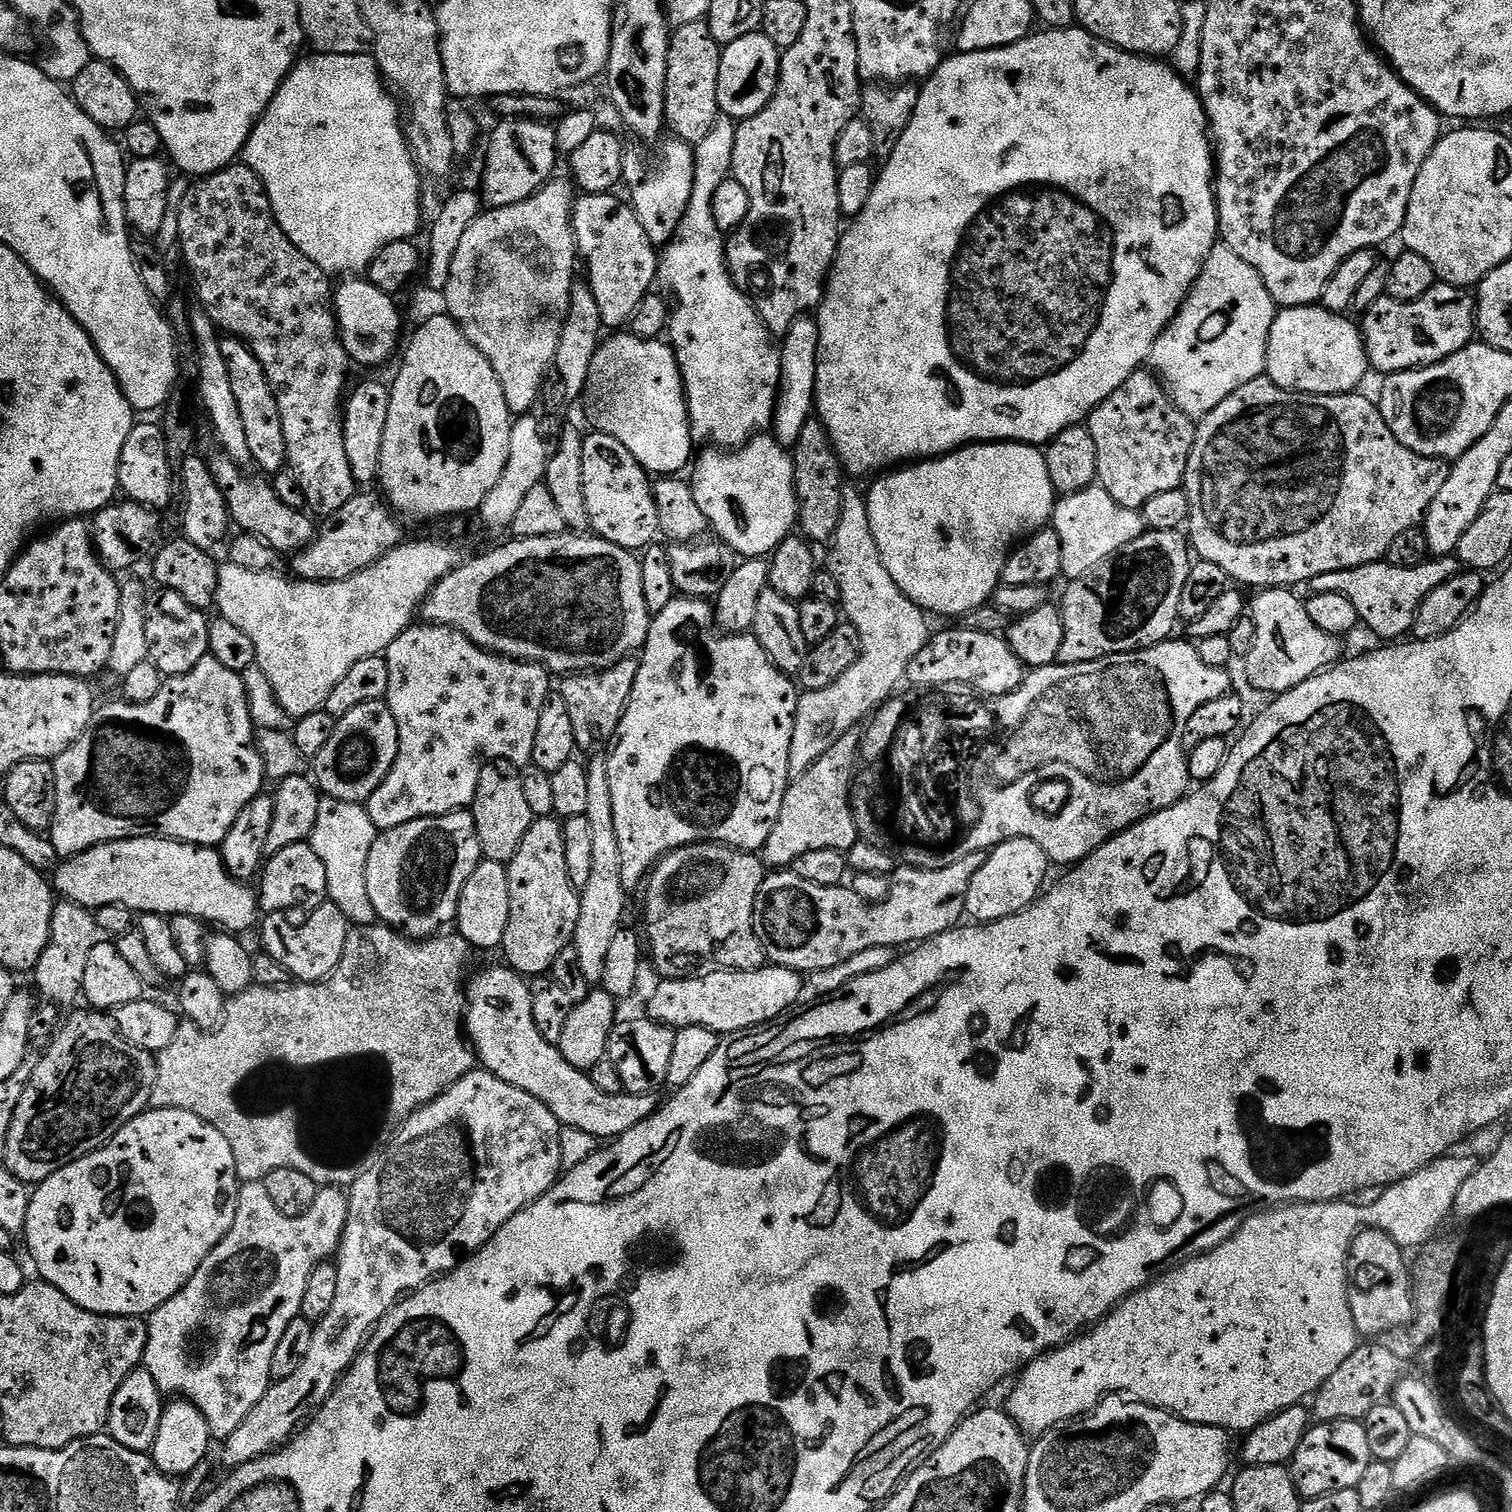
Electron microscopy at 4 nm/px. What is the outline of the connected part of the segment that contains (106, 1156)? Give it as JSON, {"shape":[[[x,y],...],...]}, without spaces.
{"shape":[[[152,1108],[141,1112],[129,1124],[122,1126],[122,1130],[118,1130],[118,1134],[114,1134],[114,1138],[110,1138],[110,1142],[103,1144],[97,1152],[91,1152],[88,1156],[62,1166],[62,1170],[50,1174],[50,1178],[35,1185],[29,1202],[29,1214],[22,1232],[24,1236],[28,1235],[28,1248],[36,1259],[36,1268],[40,1271],[39,1279],[62,1290],[62,1294],[66,1294],[70,1302],[103,1316],[147,1318],[154,1310],[158,1310],[158,1306],[162,1306],[162,1302],[174,1298],[174,1294],[178,1294],[178,1290],[182,1290],[182,1286],[190,1282],[194,1270],[198,1270],[198,1266],[206,1262],[210,1250],[214,1250],[214,1246],[218,1246],[218,1242],[226,1238],[226,1234],[234,1226],[234,1214],[238,1210],[241,1183],[236,1176],[234,1153],[230,1151],[230,1142],[226,1142],[226,1138],[222,1138],[222,1133],[214,1130],[210,1122],[186,1110]]]}

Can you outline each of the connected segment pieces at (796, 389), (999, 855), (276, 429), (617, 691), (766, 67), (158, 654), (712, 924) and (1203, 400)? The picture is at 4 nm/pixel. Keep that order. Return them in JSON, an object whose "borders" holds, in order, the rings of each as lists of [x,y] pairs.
{"borders":[[[[809,315],[800,316],[780,342],[780,388],[772,416],[772,435],[787,448],[795,447],[798,435],[811,419],[816,398],[818,325]]],[[[1014,838],[1002,842],[985,855],[982,870],[974,874],[970,890],[966,894],[965,913],[969,917],[973,916],[973,921],[982,924],[993,924],[996,920],[1018,914],[1024,908],[1029,908],[1036,897],[1041,895],[1048,868],[1050,869],[1048,855],[1032,838]]],[[[225,335],[220,341],[222,358],[226,358],[226,371],[230,373],[230,386],[234,389],[234,399],[238,402],[238,411],[242,413],[242,426],[246,430],[246,442],[250,445],[252,464],[260,467],[264,474],[277,474],[285,471],[286,434],[282,434],[282,414],[278,414],[278,402],[262,362],[254,358],[250,346],[246,346],[236,336]]],[[[629,658],[626,660],[619,660],[614,666],[610,666],[609,668],[602,668],[595,672],[568,674],[561,679],[564,681],[561,682],[560,688],[558,688],[558,694],[566,702],[566,710],[570,714],[570,723],[574,725],[576,746],[581,753],[588,751],[588,753],[591,753],[593,750],[596,750],[591,750],[591,748],[596,748],[599,744],[604,743],[607,745],[609,741],[615,737],[622,714],[628,705],[630,694],[634,690],[634,678],[636,677],[637,667],[637,661]]],[[[763,31],[746,34],[746,38],[738,38],[738,42],[723,45],[718,66],[718,106],[723,115],[737,122],[750,119],[758,114],[774,98],[776,87],[780,81],[781,49],[764,36]]],[[[165,588],[163,590],[157,591],[157,596],[154,594],[149,595],[147,597],[147,608],[145,610],[145,630],[146,630],[146,646],[148,647],[148,659],[151,660],[154,666],[158,666],[158,670],[163,674],[166,678],[171,678],[173,676],[181,676],[182,674],[186,674],[190,670],[194,670],[194,666],[198,666],[198,662],[203,656],[209,655],[208,650],[208,625],[210,623],[209,617],[207,616],[201,609],[195,608],[194,606],[190,606],[190,602],[186,602],[186,598],[182,598],[182,594],[174,594],[174,590],[170,590],[169,588]]],[[[711,842],[687,844],[678,850],[667,852],[666,855],[661,856],[658,863],[648,873],[646,883],[642,888],[642,893],[644,892],[644,928],[642,927],[642,936],[646,941],[647,955],[648,952],[652,955],[653,966],[661,972],[659,975],[666,980],[677,980],[683,976],[695,976],[709,966],[713,969],[733,968],[739,972],[764,967],[766,963],[764,947],[760,945],[758,938],[754,934],[754,902],[756,901],[756,895],[762,886],[765,875],[766,865],[759,855],[751,852],[741,852],[739,848],[731,848],[729,844],[713,844]]],[[[1222,242],[1214,245],[1180,313],[1152,347],[1151,367],[1178,410],[1199,422],[1234,390],[1242,390],[1246,382],[1265,375],[1268,339],[1277,311],[1278,305],[1272,301],[1258,270],[1250,262],[1242,262],[1230,246]]]]}

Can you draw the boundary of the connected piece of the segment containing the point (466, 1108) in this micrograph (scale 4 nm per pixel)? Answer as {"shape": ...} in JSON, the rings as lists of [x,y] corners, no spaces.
{"shape":[[[473,1070],[468,1072],[454,1086],[450,1086],[441,1096],[435,1096],[428,1104],[424,1104],[417,1110],[405,1124],[396,1131],[396,1135],[388,1141],[386,1147],[380,1155],[368,1165],[368,1169],[356,1179],[347,1189],[348,1197],[348,1217],[344,1227],[344,1236],[340,1240],[340,1251],[338,1259],[335,1261],[338,1270],[338,1291],[334,1297],[334,1303],[330,1305],[326,1318],[315,1321],[314,1338],[310,1341],[310,1350],[306,1358],[302,1358],[302,1366],[290,1374],[290,1378],[275,1381],[269,1387],[268,1393],[246,1414],[242,1426],[234,1430],[227,1440],[223,1441],[225,1469],[237,1468],[240,1464],[250,1462],[259,1456],[265,1456],[267,1452],[274,1452],[277,1448],[288,1443],[294,1433],[313,1415],[315,1409],[326,1402],[326,1398],[336,1388],[336,1381],[347,1372],[348,1367],[355,1362],[357,1354],[363,1348],[365,1340],[368,1339],[373,1328],[380,1323],[385,1314],[393,1308],[405,1294],[411,1294],[417,1288],[423,1288],[429,1280],[437,1279],[441,1274],[452,1271],[457,1267],[459,1261],[469,1257],[485,1244],[494,1238],[494,1234],[514,1214],[518,1214],[528,1204],[533,1204],[542,1194],[549,1192],[555,1186],[557,1180],[562,1175],[562,1165],[560,1161],[560,1132],[562,1125],[554,1114],[550,1114],[550,1106],[538,1102],[534,1094],[526,1094],[526,1090],[518,1090],[518,1086],[510,1086],[510,1082],[502,1082],[494,1073],[487,1070]]]}

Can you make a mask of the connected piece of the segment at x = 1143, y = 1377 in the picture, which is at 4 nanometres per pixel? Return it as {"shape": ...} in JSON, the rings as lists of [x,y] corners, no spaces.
{"shape":[[[1456,1155],[1441,1156],[1439,1160],[1434,1161],[1427,1168],[1410,1174],[1396,1184],[1387,1185],[1377,1195],[1381,1196],[1377,1200],[1370,1201],[1365,1208],[1359,1208],[1358,1205],[1352,1204],[1356,1202],[1343,1199],[1327,1200],[1317,1204],[1297,1202],[1257,1211],[1244,1221],[1244,1225],[1229,1240],[1222,1242],[1222,1246],[1210,1250],[1205,1256],[1196,1256],[1181,1264],[1179,1268],[1171,1269],[1159,1278],[1153,1279],[1139,1292],[1133,1292],[1131,1296],[1120,1301],[1099,1324],[1089,1327],[1087,1331],[1069,1340],[1068,1343],[1044,1353],[1043,1356],[1037,1356],[1035,1360],[1028,1363],[1019,1373],[1018,1381],[1020,1380],[1020,1385],[1016,1388],[1016,1397],[1006,1405],[1007,1411],[1012,1419],[1020,1425],[1021,1429],[1036,1428],[1035,1430],[1040,1430],[1045,1426],[1063,1426],[1069,1420],[1075,1420],[1077,1416],[1084,1416],[1100,1405],[1101,1400],[1106,1396],[1127,1394],[1129,1397],[1139,1400],[1142,1404],[1149,1404],[1155,1408],[1164,1408],[1168,1412],[1173,1412],[1175,1416],[1181,1416],[1186,1422],[1226,1428],[1232,1434],[1237,1434],[1236,1432],[1247,1434],[1258,1427],[1260,1423],[1266,1422],[1288,1407],[1293,1407],[1295,1404],[1315,1397],[1320,1387],[1330,1378],[1330,1374],[1334,1374],[1334,1370],[1338,1370],[1338,1366],[1342,1366],[1342,1362],[1346,1362],[1346,1358],[1350,1358],[1350,1354],[1354,1354],[1354,1350],[1358,1347],[1358,1333],[1354,1326],[1354,1318],[1350,1314],[1350,1302],[1348,1301],[1348,1251],[1352,1245],[1352,1239],[1363,1228],[1377,1228],[1386,1234],[1390,1234],[1390,1238],[1394,1238],[1394,1242],[1398,1242],[1400,1248],[1405,1250],[1423,1248],[1429,1240],[1441,1231],[1439,1228],[1443,1226],[1444,1219],[1448,1215],[1450,1217],[1453,1215],[1458,1190],[1462,1190],[1462,1182],[1466,1182],[1466,1178],[1470,1178],[1470,1174],[1474,1174],[1474,1170],[1480,1168],[1481,1161],[1479,1159],[1475,1160],[1472,1156]]]}

